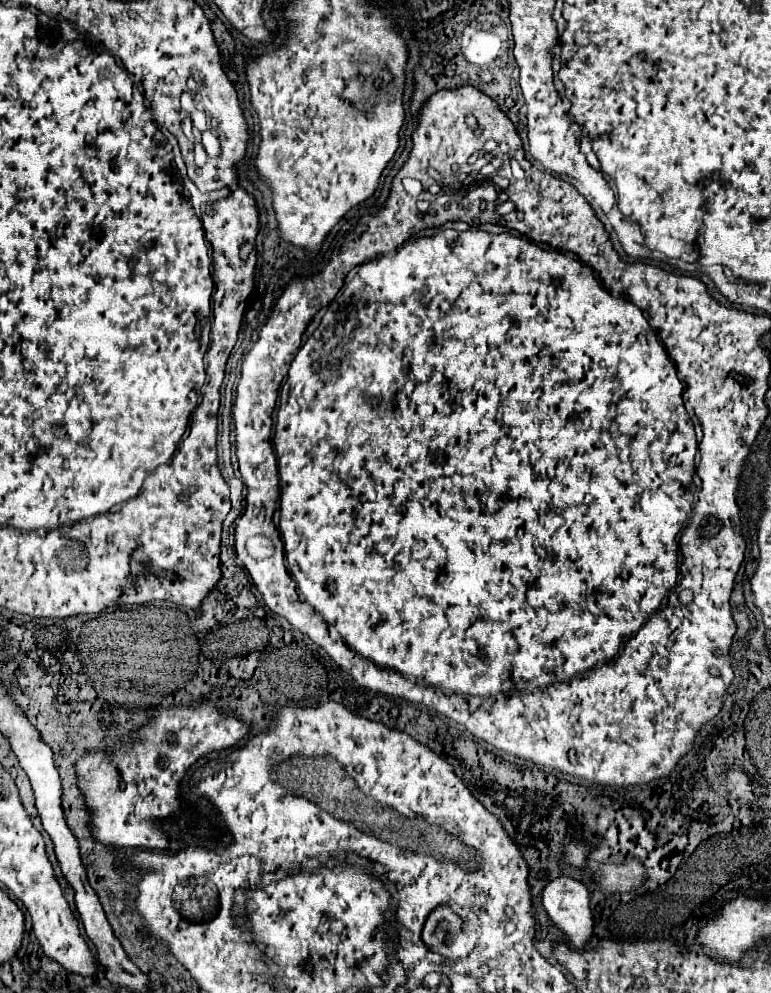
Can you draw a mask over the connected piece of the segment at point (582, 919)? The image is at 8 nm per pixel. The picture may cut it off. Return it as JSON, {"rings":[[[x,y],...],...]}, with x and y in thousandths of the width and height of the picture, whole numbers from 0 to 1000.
{"rings":[[[729,881],[703,899],[706,915],[744,956],[755,956],[770,942],[765,903],[757,889]]]}

